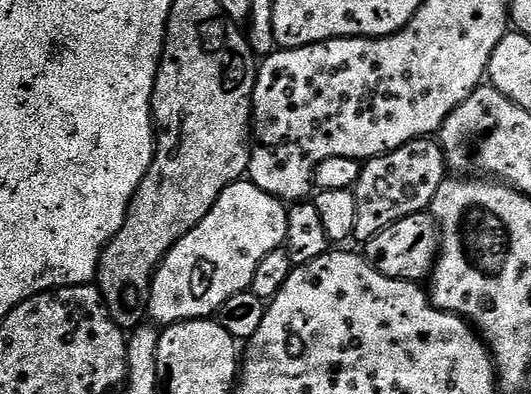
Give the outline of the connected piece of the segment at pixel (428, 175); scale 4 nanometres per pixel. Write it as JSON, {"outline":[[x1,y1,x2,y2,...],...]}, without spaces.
{"outline":[[431,136,401,144,401,148,393,148,388,154,366,159,359,167,359,178,353,187,357,200,354,241,359,244,368,242,377,236,377,232,389,228,389,224,397,224,397,220,405,220,405,216,424,213,448,174,443,149]]}

